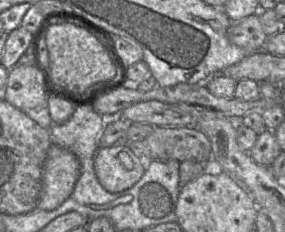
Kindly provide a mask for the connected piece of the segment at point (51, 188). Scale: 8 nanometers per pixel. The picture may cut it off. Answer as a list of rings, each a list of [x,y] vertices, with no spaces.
[[[52,144],[43,166],[42,189],[37,207],[51,211],[62,205],[71,196],[80,174],[78,157]]]

